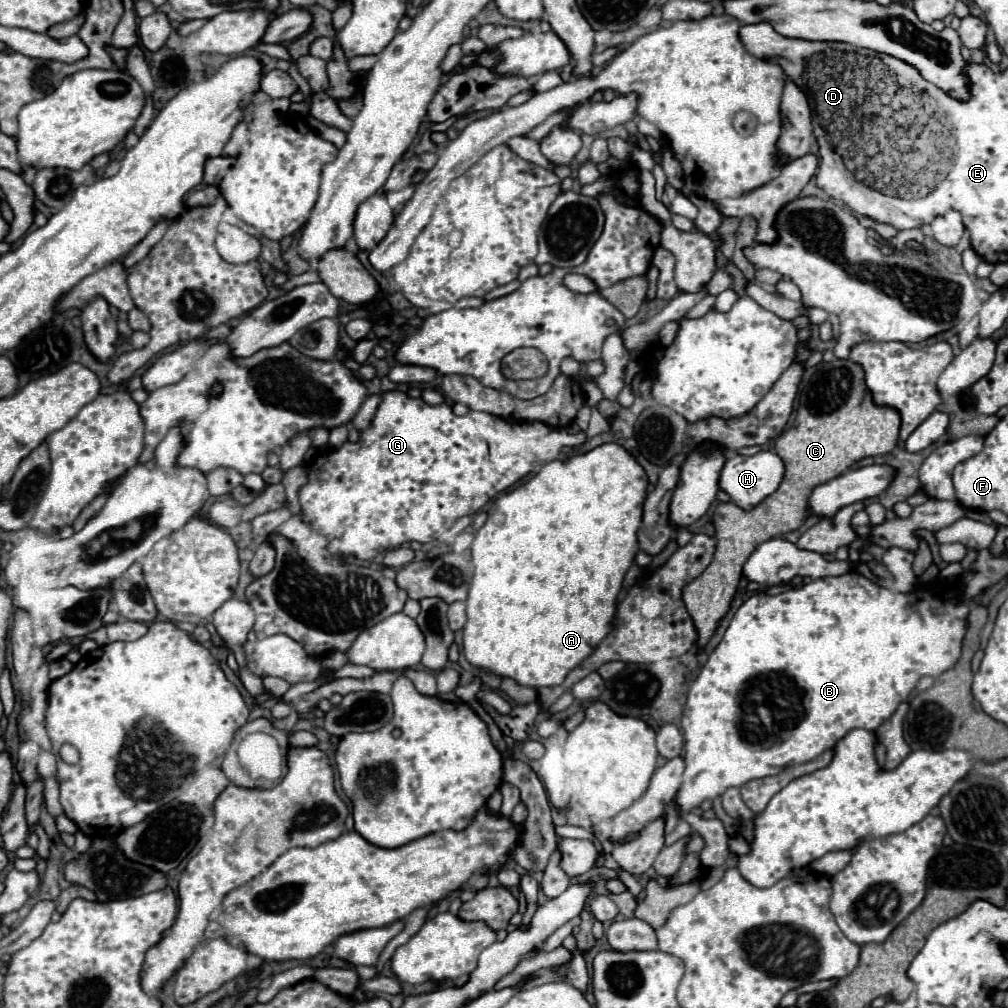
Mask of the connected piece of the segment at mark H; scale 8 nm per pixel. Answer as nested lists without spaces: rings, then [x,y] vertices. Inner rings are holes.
[[[761,450],[753,456],[731,456],[723,470],[721,470],[721,480],[719,488],[731,496],[731,502],[735,502],[743,510],[753,510],[761,500],[765,500],[769,494],[777,490],[783,478],[783,460],[771,452],[771,450]]]

